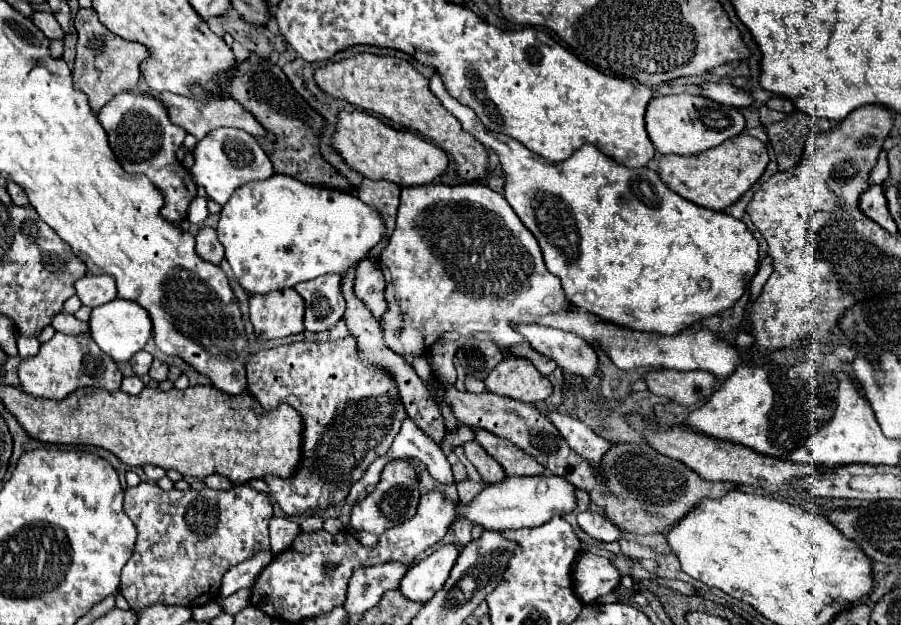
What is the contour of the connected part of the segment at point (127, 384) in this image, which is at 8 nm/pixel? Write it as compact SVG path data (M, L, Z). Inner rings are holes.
M129 376L129 378L123 378L123 384L121 384L121 390L125 392L125 394L139 394L141 390L145 388L145 384L141 382L141 378L139 376Z

